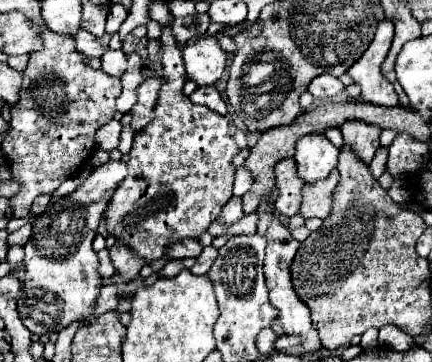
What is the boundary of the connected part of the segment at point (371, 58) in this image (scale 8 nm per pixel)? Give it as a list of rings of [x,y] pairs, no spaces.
[[[384,18],[378,24],[376,36],[368,46],[368,50],[348,70],[354,82],[362,86],[362,98],[370,104],[398,106],[398,94],[394,92],[394,86],[382,76],[382,62],[390,50],[392,36],[394,36],[394,24],[390,24],[390,20]]]

